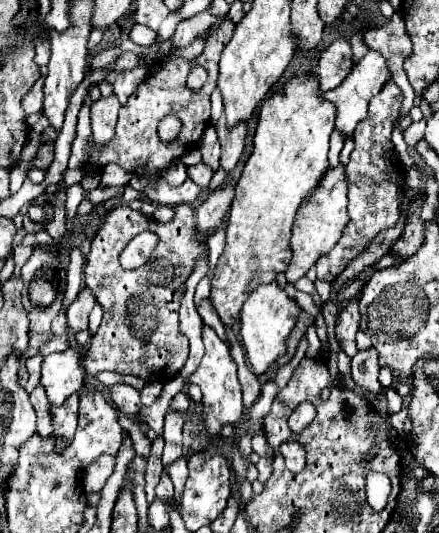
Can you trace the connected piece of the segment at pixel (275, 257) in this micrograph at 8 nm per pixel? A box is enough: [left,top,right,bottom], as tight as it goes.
[211,73,335,327]

